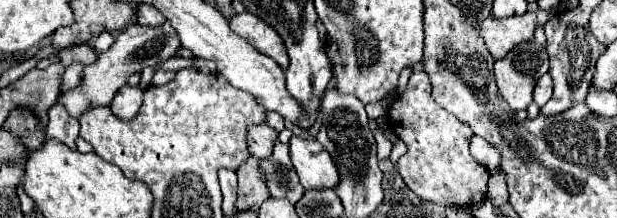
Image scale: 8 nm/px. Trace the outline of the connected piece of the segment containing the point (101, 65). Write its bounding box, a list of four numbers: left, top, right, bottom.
[59,23,181,117]

